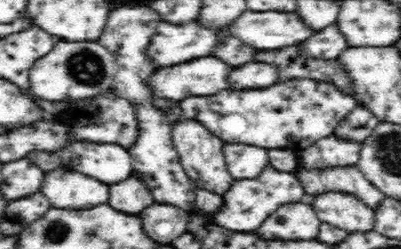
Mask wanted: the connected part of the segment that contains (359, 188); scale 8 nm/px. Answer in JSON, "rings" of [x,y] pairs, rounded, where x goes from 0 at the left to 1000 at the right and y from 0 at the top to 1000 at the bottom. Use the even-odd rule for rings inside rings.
{"rings":[[[890,671],[786,675],[786,687],[751,687],[751,675],[741,675],[733,691],[741,719],[756,735],[761,771],[786,795],[805,783],[805,771],[855,759],[853,771],[895,795],[928,847],[940,847],[960,799],[960,783],[945,771]]]}

